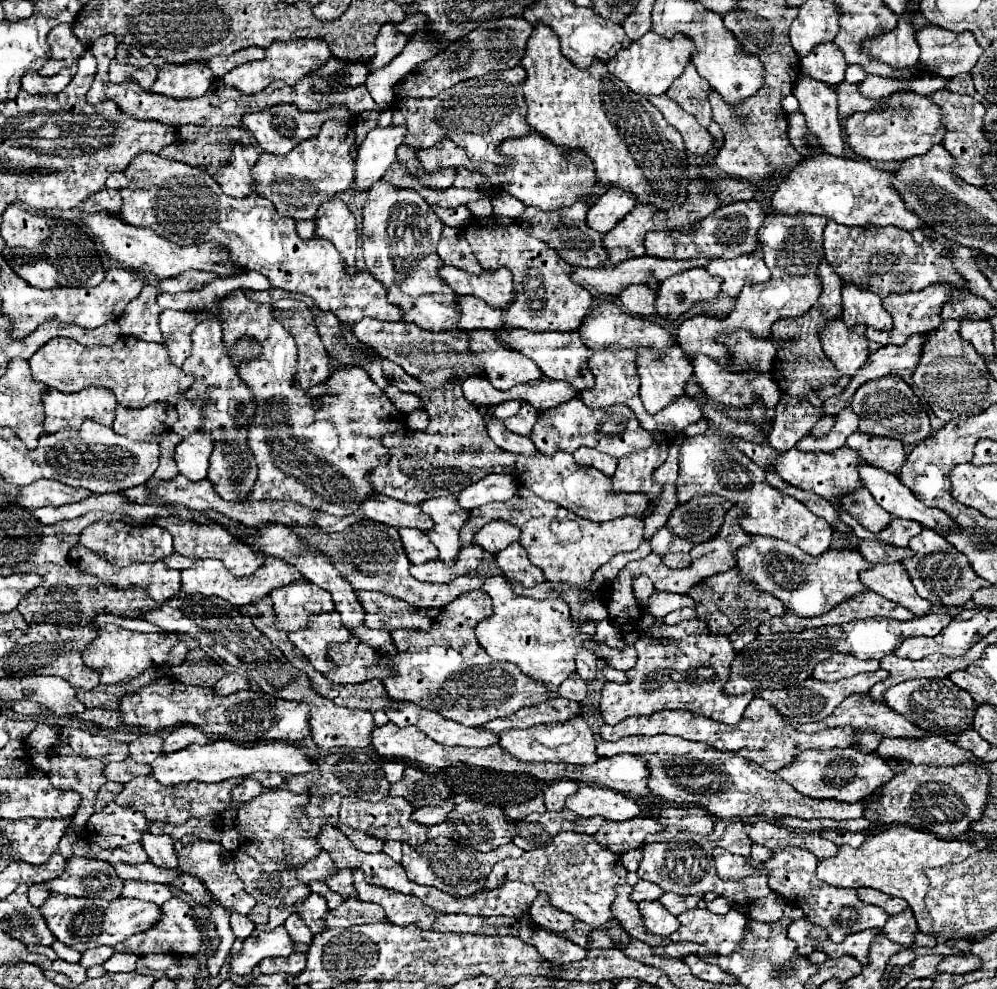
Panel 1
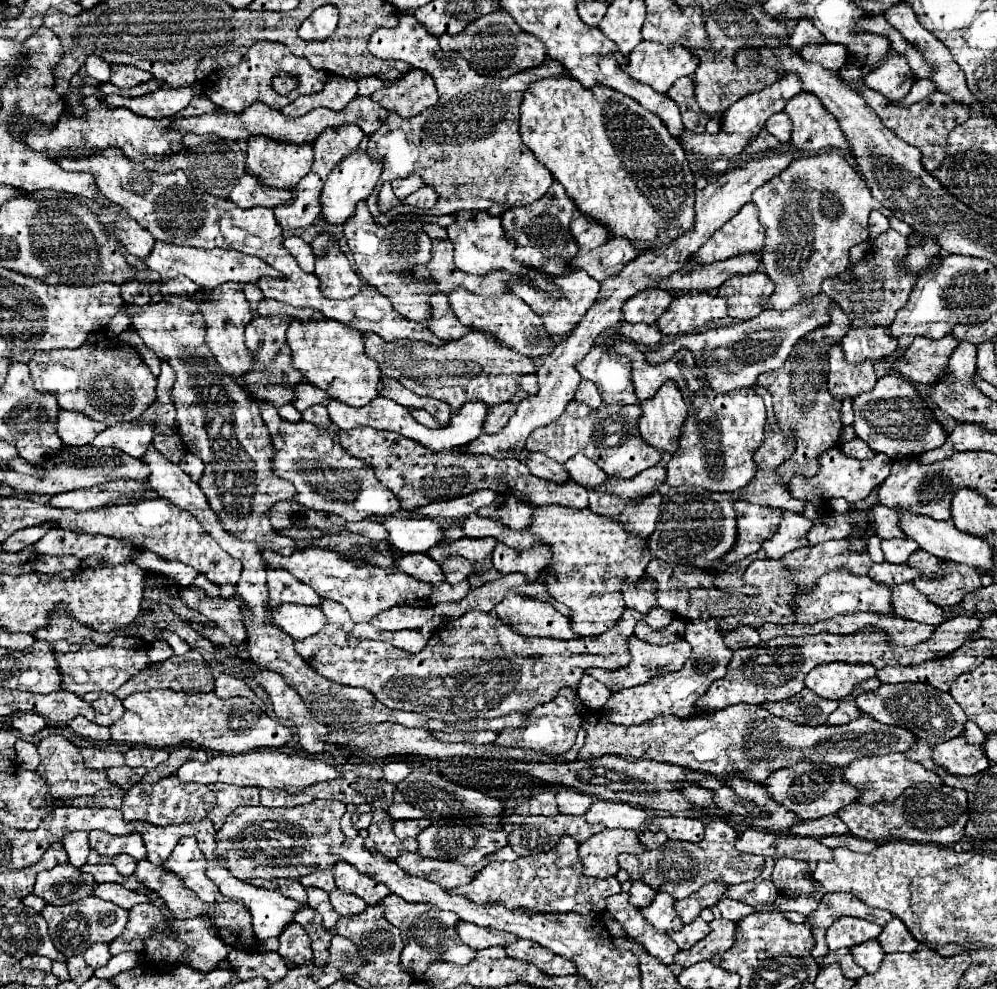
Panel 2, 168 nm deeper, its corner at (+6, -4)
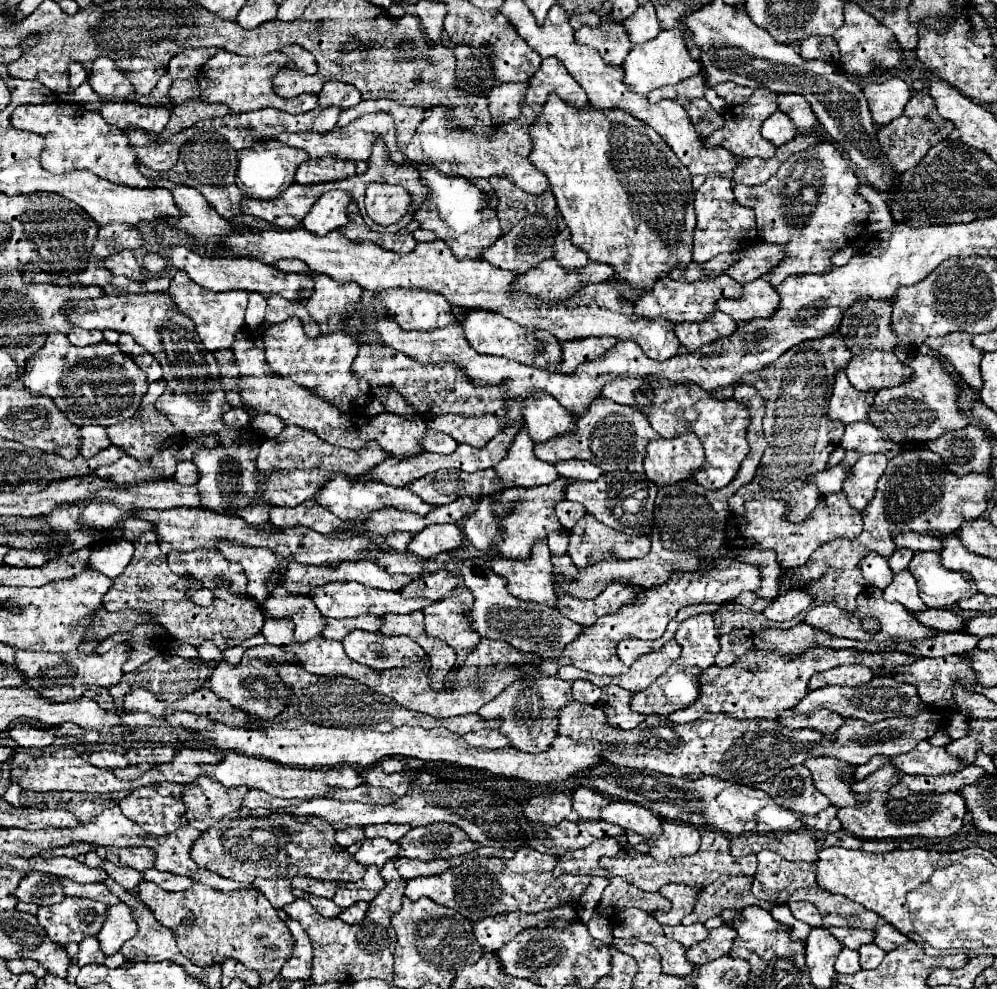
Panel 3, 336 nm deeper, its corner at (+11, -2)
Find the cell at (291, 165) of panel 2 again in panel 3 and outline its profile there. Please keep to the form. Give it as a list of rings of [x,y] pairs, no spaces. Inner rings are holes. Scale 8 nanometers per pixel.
[[[268,141],[268,143],[256,143],[256,147],[248,147],[238,151],[238,173],[236,173],[236,185],[254,199],[276,199],[276,195],[282,195],[292,183],[296,169],[300,163],[308,159],[306,151],[300,151],[296,147]]]

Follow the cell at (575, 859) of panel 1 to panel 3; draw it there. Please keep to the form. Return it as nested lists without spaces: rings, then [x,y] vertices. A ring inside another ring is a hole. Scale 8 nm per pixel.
[[[522,847],[512,859],[474,857],[466,859],[458,867],[450,867],[444,873],[410,879],[406,885],[406,897],[412,901],[428,897],[438,905],[456,909],[462,917],[470,921],[480,921],[506,911],[538,913],[564,903],[572,903],[572,907],[578,907],[582,893],[590,885],[590,877],[586,875],[554,877],[552,869],[556,861],[558,857],[542,855],[530,847]]]

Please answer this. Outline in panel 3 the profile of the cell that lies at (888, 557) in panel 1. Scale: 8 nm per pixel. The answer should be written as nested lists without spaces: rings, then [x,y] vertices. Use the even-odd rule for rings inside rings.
[[[900,571],[900,575],[894,575],[894,581],[884,589],[884,599],[902,603],[910,613],[926,611],[926,605],[918,595],[916,579],[908,571]]]

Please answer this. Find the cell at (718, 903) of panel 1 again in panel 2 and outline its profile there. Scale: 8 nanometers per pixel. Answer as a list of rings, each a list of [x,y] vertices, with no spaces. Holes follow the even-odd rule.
[[[713,919],[711,933],[705,941],[699,941],[689,951],[679,951],[675,955],[675,963],[681,967],[689,967],[693,963],[713,959],[717,953],[727,951],[735,941],[735,923],[729,919]]]

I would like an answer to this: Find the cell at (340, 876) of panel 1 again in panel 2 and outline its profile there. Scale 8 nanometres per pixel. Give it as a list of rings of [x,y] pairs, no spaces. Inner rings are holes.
[[[339,887],[333,893],[329,893],[329,899],[331,899],[331,905],[335,907],[335,911],[341,917],[357,915],[357,913],[367,909],[367,905],[365,905],[365,901],[361,901],[361,897],[353,895],[353,893],[347,893],[347,891],[339,889]]]

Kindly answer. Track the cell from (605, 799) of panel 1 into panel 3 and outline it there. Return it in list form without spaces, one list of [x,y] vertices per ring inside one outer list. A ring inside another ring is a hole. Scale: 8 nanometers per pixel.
[[[614,801],[604,811],[600,811],[604,821],[620,825],[622,829],[632,829],[634,833],[648,839],[658,839],[662,835],[662,821],[642,805],[630,801]]]

